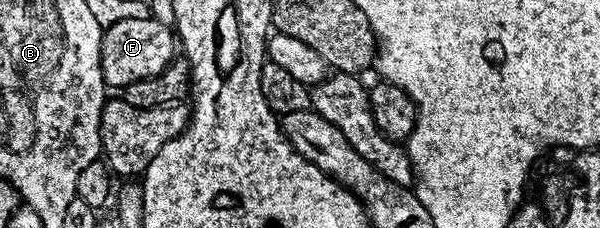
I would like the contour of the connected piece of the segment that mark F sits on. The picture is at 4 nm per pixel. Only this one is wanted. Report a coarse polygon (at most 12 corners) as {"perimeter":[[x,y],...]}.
{"perimeter":[[129,18],[102,32],[107,87],[148,80],[180,43],[160,20]]}

